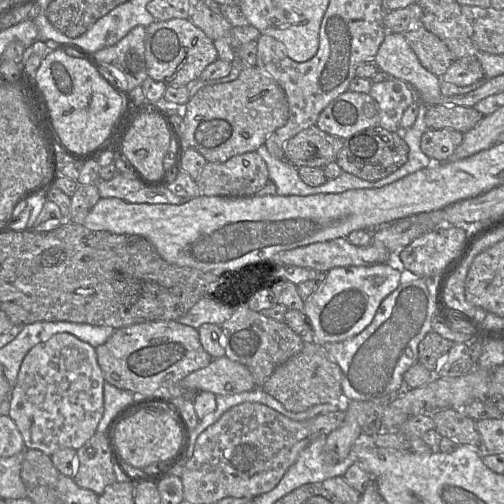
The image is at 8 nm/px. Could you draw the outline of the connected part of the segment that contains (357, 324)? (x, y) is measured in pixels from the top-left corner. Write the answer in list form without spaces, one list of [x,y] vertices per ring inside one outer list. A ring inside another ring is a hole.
[[[388,263],[335,267],[305,301],[303,312],[320,344],[341,342],[361,333],[373,320],[382,301],[401,283],[402,271]]]

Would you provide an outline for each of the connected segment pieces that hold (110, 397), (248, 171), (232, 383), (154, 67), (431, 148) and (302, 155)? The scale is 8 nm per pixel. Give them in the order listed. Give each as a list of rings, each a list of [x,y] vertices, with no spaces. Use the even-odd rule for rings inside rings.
[[[109,383],[104,384],[103,388],[104,398],[104,414],[100,420],[97,431],[100,433],[110,432],[116,421],[122,414],[133,404],[139,401],[140,395],[119,389]]]
[[[246,152],[225,162],[207,162],[196,179],[200,196],[240,197],[254,196],[270,180],[267,165],[257,153]]]
[[[226,356],[190,373],[181,381],[181,387],[193,394],[209,391],[215,395],[233,395],[257,388],[250,370]]]
[[[189,19],[156,20],[146,27],[145,64],[150,78],[167,86],[189,85],[202,71],[218,59],[213,40]]]
[[[429,129],[421,137],[420,148],[433,162],[450,160],[461,145],[464,133],[452,129]]]
[[[317,126],[306,128],[285,144],[286,161],[295,167],[324,167],[336,162],[343,139],[330,135]]]

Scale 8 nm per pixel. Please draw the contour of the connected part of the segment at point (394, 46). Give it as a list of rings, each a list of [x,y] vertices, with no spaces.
[[[387,33],[373,60],[377,63],[381,72],[404,80],[413,89],[415,88],[425,105],[442,105],[441,97],[443,94],[440,89],[442,78],[431,73],[421,64],[417,55],[407,43],[403,33]]]

